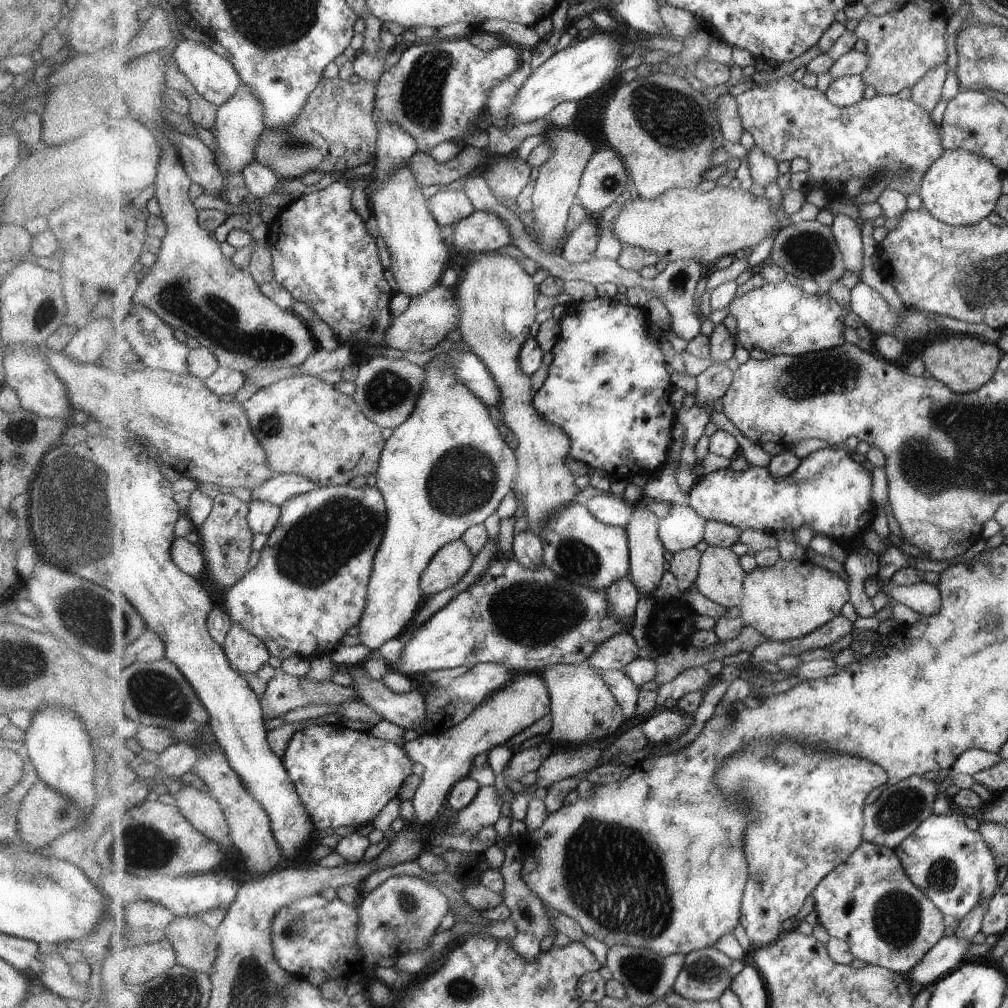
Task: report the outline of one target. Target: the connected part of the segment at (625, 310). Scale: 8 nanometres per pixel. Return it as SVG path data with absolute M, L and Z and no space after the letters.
M598 297L590 302L566 305L559 324L560 339L552 350L554 359L548 377L534 396L539 416L561 426L571 438L569 457L588 468L607 472L607 475L615 474L621 468L631 471L634 466L642 470L644 476L652 475L666 467L674 444L671 430L677 422L677 412L669 404L669 396L675 387L667 372L661 338L653 338L649 325L644 308L617 304L609 298Z

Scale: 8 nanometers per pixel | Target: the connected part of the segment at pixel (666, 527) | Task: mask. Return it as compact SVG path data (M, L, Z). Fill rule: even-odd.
M671 506L669 516L659 518L657 530L664 548L677 554L694 548L703 540L707 522L709 520L691 506Z

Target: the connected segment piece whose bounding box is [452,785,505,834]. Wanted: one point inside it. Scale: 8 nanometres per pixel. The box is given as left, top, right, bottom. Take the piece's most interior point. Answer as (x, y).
(485, 810)

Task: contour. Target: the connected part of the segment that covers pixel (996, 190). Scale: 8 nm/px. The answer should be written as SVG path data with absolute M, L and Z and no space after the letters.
M947 150L925 174L919 196L924 208L937 220L955 227L977 225L995 211L1003 195L1004 175L981 154L969 150Z

